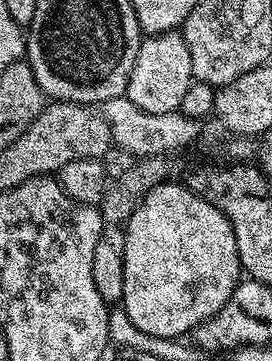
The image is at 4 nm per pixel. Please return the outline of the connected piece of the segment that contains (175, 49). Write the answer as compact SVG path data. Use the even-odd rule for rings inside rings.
M179 30L163 31L160 35L149 35L141 38L140 48L134 57L134 69L130 69L127 96L138 109L146 109L146 113L170 113L180 110L182 97L194 82L190 65L190 49L186 45L183 34Z

